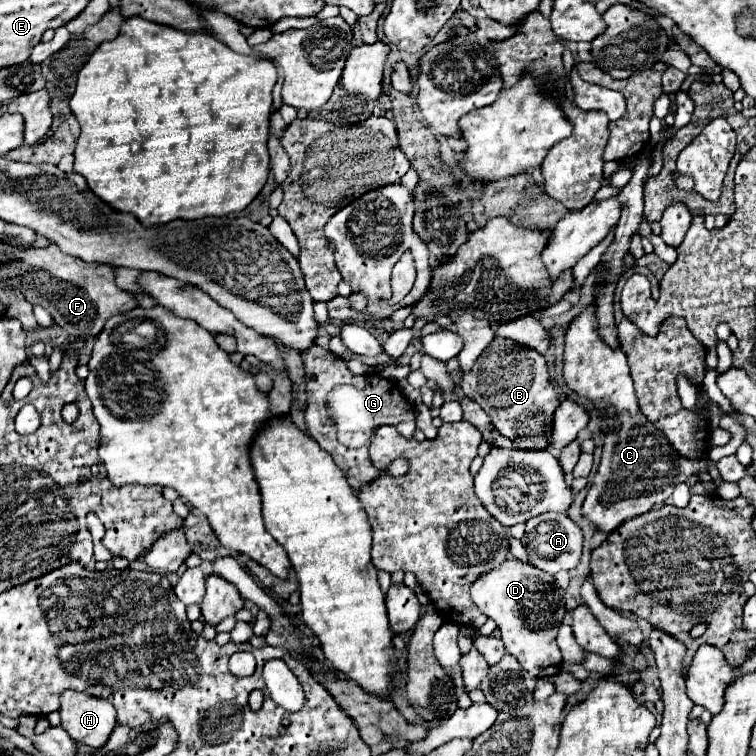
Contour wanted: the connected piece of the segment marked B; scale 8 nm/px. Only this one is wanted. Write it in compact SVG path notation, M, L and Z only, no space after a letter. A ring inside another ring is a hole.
M495 337L485 353L477 357L473 369L463 373L459 387L465 397L473 399L485 409L495 429L503 437L511 439L517 449L549 447L549 429L553 429L553 413L559 405L559 395L551 385L545 357L535 349L527 349L515 341ZM517 423L519 429L515 427Z

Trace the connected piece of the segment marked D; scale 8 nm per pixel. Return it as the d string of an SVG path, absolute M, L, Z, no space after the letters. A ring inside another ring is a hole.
M507 559L499 569L481 575L471 585L471 597L475 605L497 623L507 653L511 653L531 677L553 677L561 671L563 659L555 639L563 623L565 601L553 575L517 559ZM543 627L553 627L553 631L547 635Z

